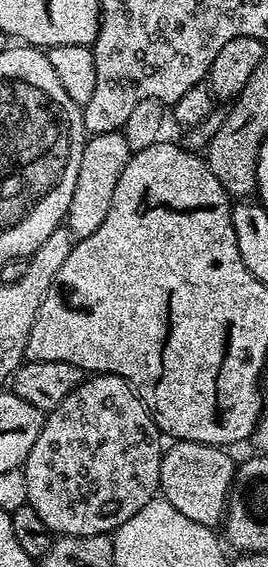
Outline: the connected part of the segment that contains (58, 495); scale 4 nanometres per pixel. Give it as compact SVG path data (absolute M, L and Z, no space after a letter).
M94 373L86 377L55 409L48 411L38 439L26 456L27 503L54 535L91 536L117 530L135 512L158 497L161 489L163 435L141 395L118 374Z

